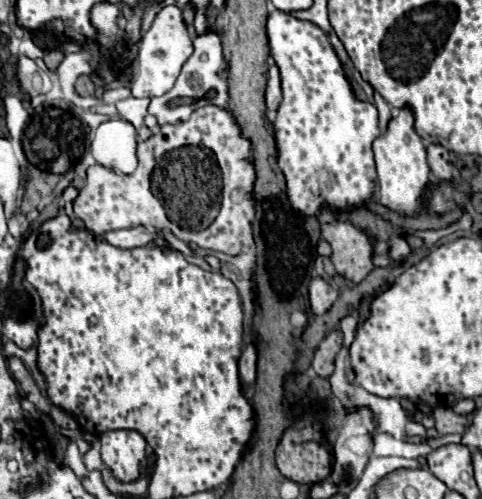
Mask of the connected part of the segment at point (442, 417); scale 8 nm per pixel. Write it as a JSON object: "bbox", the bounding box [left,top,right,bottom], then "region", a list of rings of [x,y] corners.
{"bbox":[436,407,466,435],"region":[[[436,407],[436,431],[440,435],[446,433],[464,433],[466,431],[466,417],[456,415],[450,407]]]}

